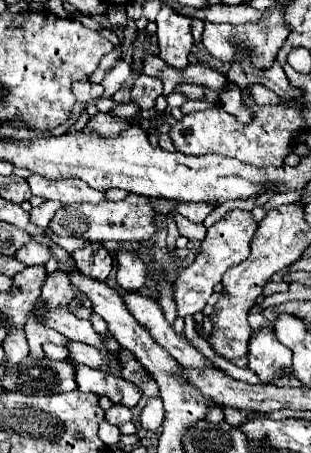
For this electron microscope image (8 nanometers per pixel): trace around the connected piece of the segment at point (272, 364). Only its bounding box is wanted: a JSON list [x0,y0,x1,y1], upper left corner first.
[248,328,290,384]

